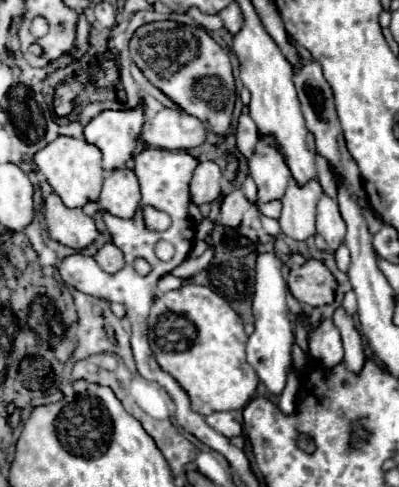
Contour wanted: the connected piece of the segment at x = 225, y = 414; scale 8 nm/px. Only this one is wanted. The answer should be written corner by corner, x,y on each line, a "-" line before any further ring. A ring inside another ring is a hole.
219,411
219,413
213,413
207,417
207,423
221,435
233,439
237,435
243,435
243,427
241,423
233,417
233,413
229,411

